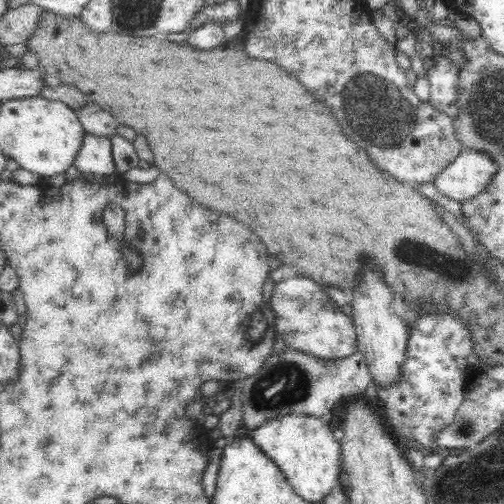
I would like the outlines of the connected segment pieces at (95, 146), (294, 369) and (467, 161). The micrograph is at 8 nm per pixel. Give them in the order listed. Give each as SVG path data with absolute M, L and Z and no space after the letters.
M85 133L72 160L79 177L89 173L106 177L116 172L110 148L111 139Z
M287 348L266 358L254 376L242 382L241 400L243 402L243 419L246 428L254 430L273 414L308 414L320 417L334 408L334 404L346 402L357 395L364 395L368 384L372 382L366 357L361 350L338 360L322 360L299 350Z
M462 148L432 183L443 197L462 204L484 191L496 172L496 163L488 154Z

